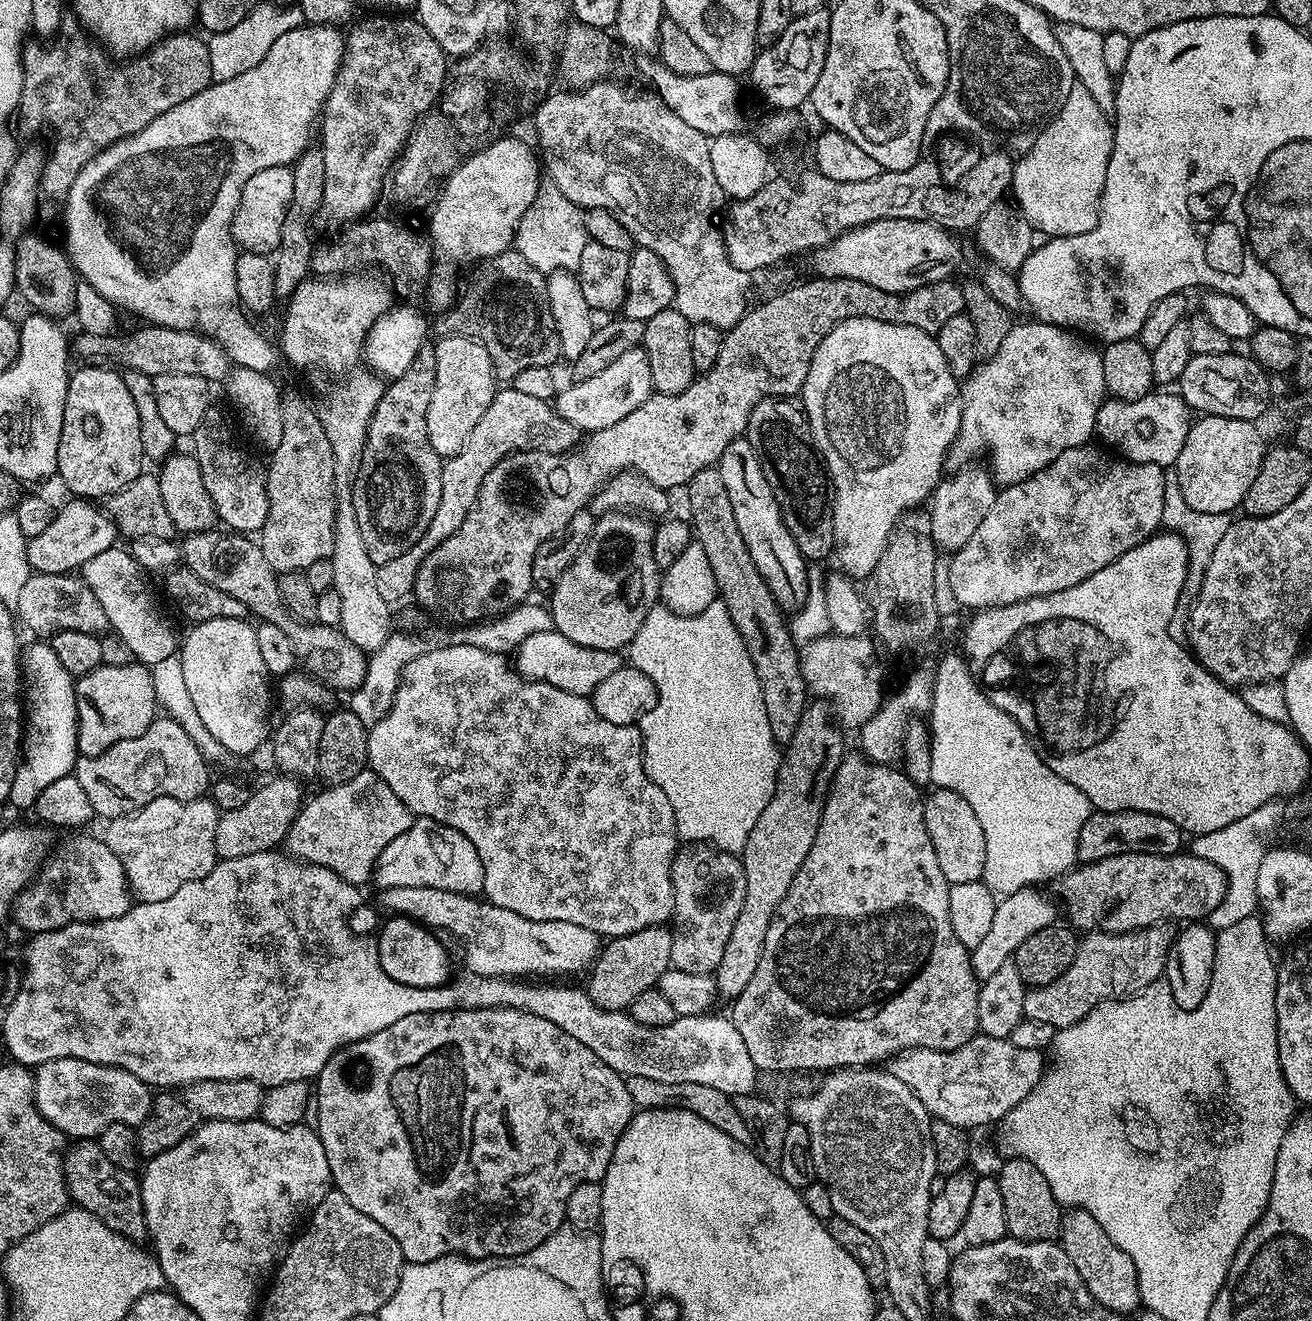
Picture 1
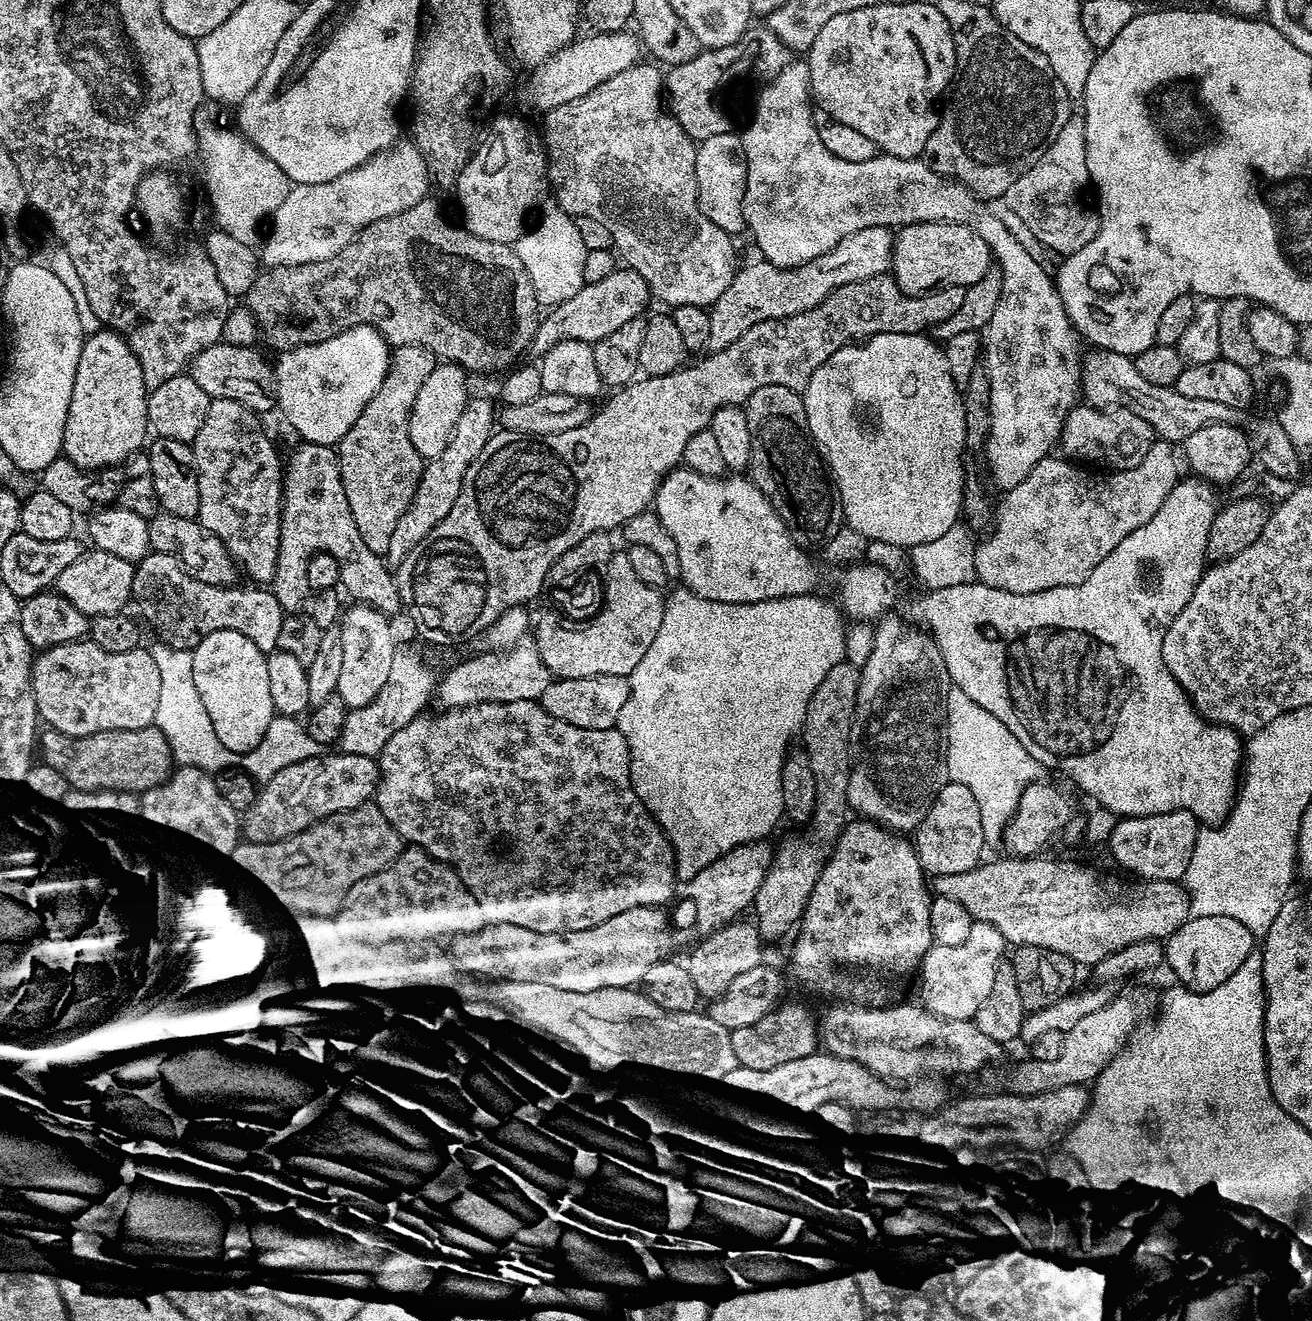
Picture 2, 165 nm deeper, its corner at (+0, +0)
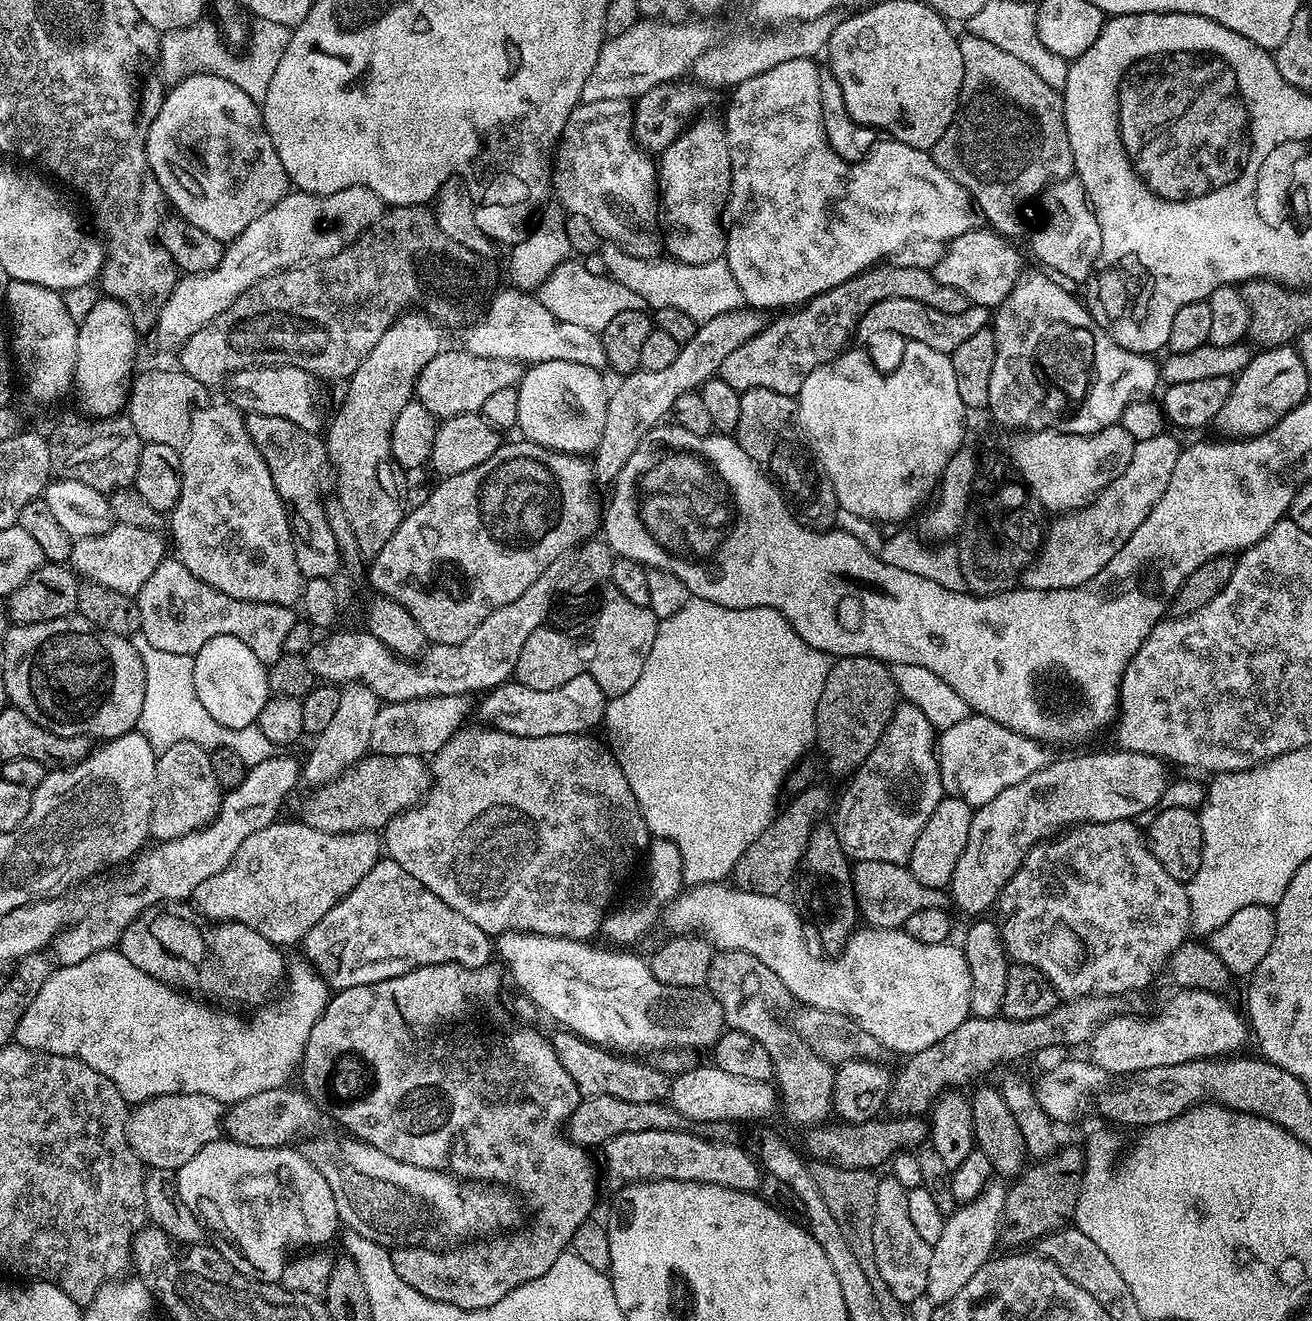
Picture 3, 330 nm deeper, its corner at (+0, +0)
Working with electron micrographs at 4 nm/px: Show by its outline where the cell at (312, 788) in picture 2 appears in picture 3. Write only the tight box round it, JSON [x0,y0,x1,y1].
[303,754,432,832]

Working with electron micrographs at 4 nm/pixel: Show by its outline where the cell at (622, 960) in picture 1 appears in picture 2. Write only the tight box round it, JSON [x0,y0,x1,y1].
[687,839,774,935]

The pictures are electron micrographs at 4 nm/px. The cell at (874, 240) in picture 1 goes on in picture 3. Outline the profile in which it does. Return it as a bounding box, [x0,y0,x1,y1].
[934,226,1022,310]

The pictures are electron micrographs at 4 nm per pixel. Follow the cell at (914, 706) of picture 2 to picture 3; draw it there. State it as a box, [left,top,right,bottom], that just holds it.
[834,703,946,865]

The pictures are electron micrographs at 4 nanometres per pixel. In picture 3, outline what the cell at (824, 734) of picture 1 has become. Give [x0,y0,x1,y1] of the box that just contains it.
[814,656,901,777]

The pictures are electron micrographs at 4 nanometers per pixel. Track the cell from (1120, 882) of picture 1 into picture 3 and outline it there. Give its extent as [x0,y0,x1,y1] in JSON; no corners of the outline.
[852,860,946,929]

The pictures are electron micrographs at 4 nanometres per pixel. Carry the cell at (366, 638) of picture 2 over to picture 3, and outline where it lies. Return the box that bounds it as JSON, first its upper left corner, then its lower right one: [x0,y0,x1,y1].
[302,683,382,790]

